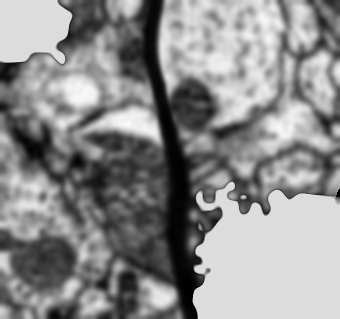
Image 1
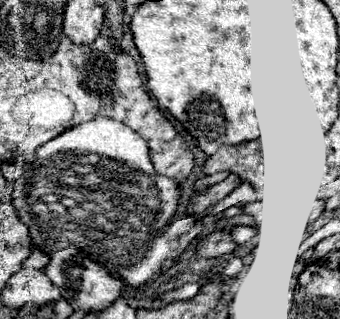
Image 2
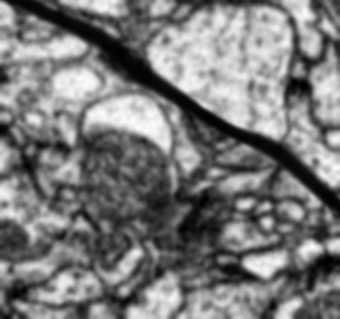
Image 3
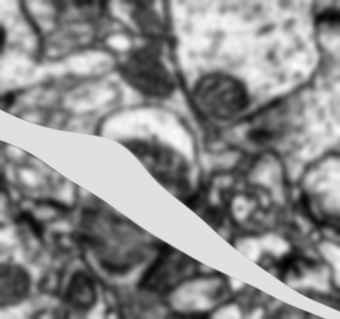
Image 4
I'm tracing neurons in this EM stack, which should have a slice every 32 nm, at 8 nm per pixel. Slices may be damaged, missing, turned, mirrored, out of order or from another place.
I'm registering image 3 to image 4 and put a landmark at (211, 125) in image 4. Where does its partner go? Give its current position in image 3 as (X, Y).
(206, 151)

